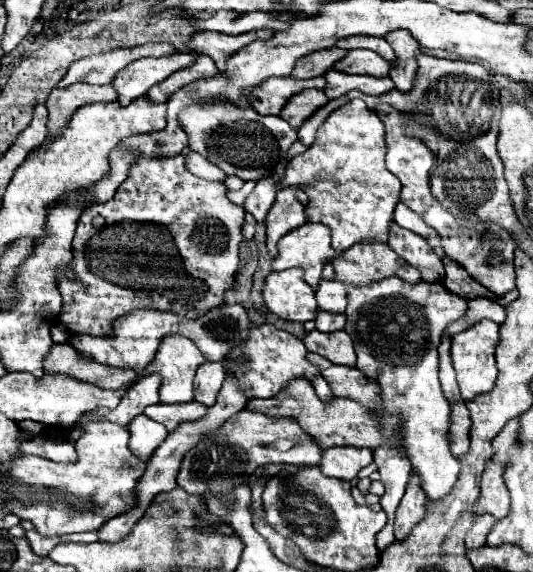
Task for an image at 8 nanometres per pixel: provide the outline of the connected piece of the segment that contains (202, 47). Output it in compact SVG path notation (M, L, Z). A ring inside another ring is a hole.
M261 29L261 31L249 31L241 35L217 35L209 31L199 31L189 39L189 51L195 55L209 55L217 69L223 73L225 63L231 55L235 55L239 49L245 45L253 43L255 39L269 39L273 35L271 29Z

